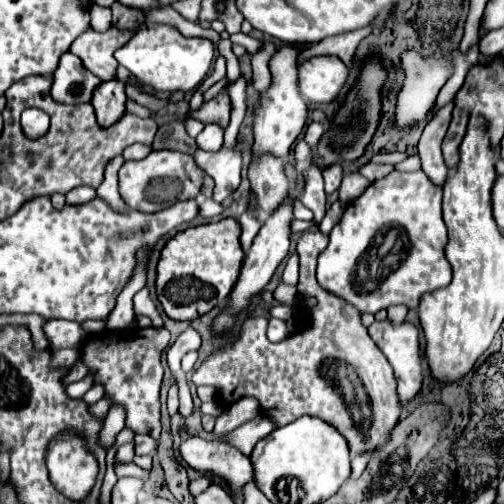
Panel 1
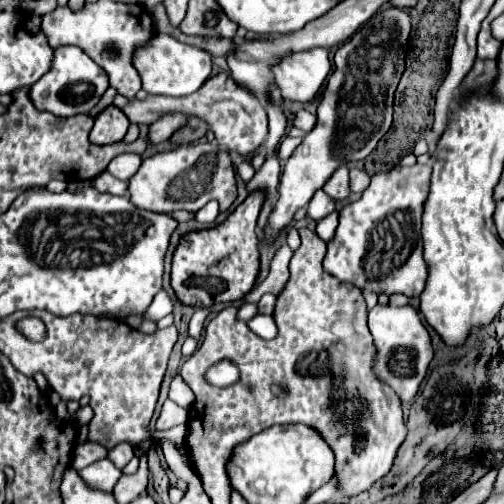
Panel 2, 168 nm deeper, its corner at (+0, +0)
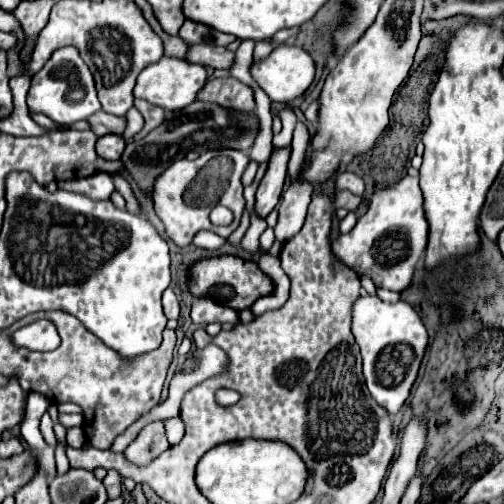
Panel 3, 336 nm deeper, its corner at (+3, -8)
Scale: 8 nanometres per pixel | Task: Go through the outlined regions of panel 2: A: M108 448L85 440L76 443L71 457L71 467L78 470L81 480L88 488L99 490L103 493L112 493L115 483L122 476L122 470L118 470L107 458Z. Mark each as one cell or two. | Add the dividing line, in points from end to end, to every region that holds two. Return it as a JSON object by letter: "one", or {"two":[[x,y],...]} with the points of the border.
{"A":{"two":[[105,457],[91,463],[78,470]]}}

